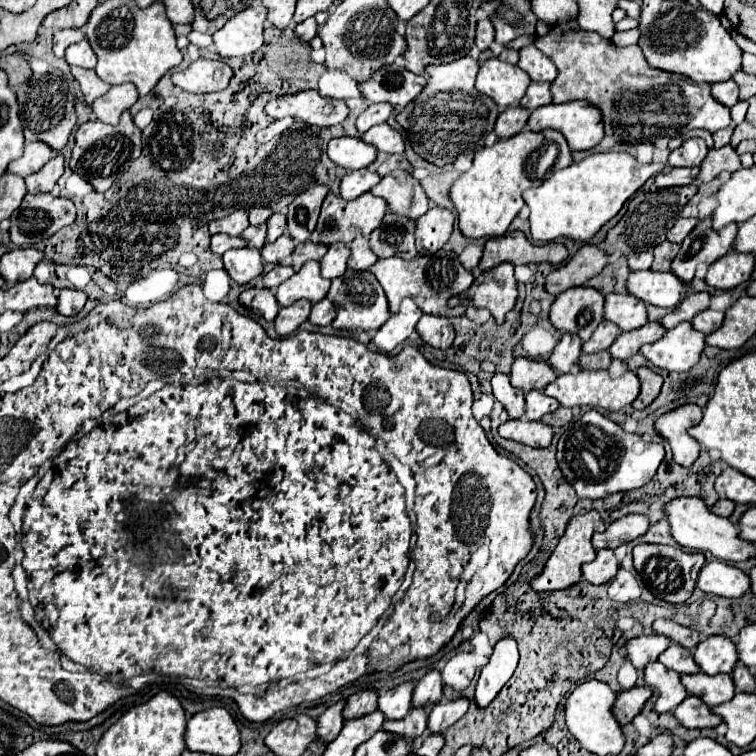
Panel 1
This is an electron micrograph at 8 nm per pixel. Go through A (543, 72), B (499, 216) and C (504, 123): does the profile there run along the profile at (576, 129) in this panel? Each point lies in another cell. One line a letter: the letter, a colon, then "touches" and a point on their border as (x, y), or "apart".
A: apart
B: touches (556, 130)
C: touches (527, 120)

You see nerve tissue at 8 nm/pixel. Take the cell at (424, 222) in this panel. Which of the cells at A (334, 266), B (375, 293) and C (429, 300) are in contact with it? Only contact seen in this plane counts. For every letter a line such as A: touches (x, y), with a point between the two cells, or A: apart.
A: apart
B: apart
C: touches (431, 254)

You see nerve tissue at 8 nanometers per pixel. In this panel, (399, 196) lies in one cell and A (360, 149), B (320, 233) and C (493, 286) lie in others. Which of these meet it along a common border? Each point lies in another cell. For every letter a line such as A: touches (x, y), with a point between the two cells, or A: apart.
A: apart
B: touches (380, 198)
C: apart

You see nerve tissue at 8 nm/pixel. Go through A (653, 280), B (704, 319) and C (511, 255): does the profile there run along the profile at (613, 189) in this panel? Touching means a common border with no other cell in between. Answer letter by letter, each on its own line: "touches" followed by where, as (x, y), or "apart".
A: apart
B: apart
C: touches (544, 243)

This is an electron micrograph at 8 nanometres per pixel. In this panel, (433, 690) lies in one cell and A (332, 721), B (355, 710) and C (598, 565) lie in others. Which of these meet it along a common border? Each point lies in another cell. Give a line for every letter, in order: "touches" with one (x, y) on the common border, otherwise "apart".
A: apart
B: apart
C: apart

